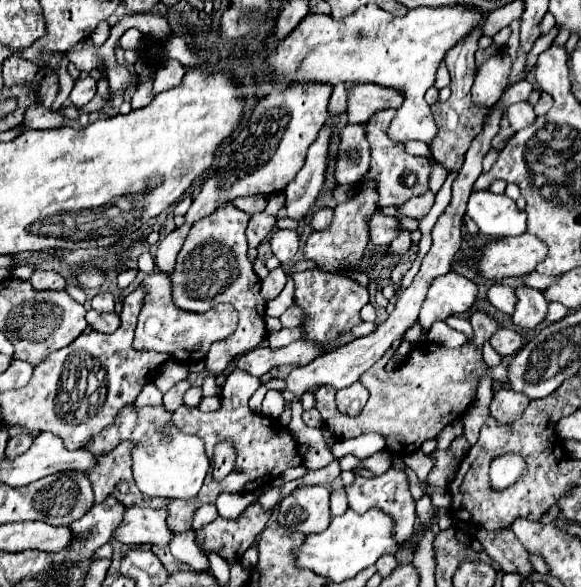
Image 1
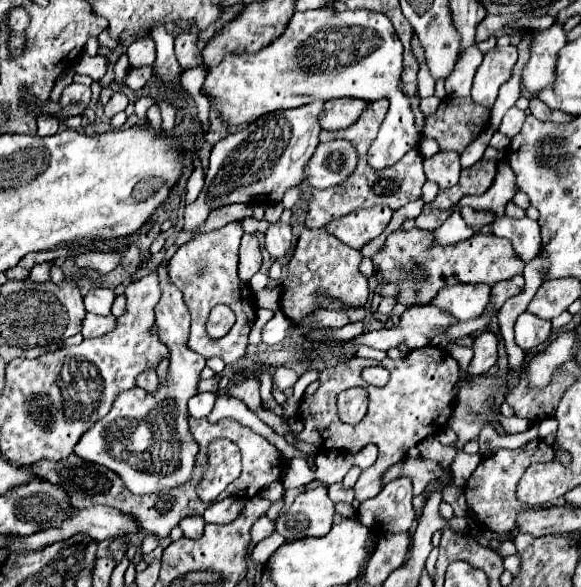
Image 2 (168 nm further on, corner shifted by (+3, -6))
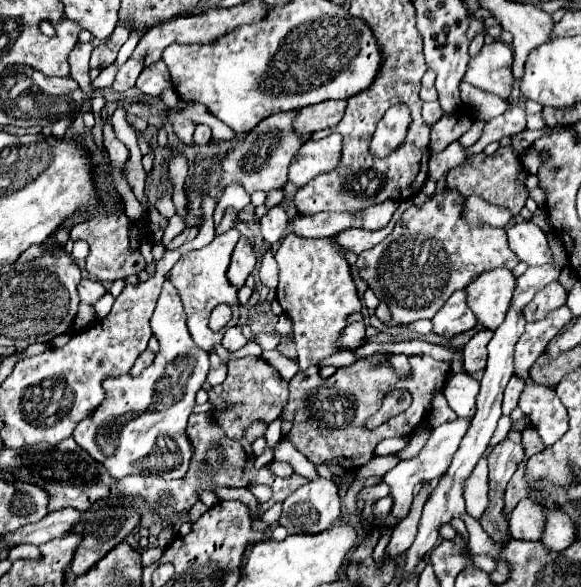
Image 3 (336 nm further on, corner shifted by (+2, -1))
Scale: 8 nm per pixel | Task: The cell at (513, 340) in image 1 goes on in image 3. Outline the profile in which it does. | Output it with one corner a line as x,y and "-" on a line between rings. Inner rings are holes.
479,330
463,348
465,352
465,372
467,374
475,374
479,370
485,368
485,350
487,350
487,342
489,338
493,338
493,332
491,330

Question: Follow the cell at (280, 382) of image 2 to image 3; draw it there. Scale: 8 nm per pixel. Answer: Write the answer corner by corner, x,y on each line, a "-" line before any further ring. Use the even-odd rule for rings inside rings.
289,234
275,252
275,260
279,264
277,302
293,320
299,370
305,370
343,350
337,346
337,338
341,338
341,330
347,326
345,318
351,312
359,312
363,302
357,294
345,248
333,238
301,238

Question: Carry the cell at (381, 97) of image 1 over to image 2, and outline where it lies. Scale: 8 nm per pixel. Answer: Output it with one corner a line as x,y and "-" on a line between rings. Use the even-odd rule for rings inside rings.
362,99
328,101
324,103
324,109
320,111
320,127
326,131
346,129
360,117
360,111
364,111
366,105
368,101
362,101

